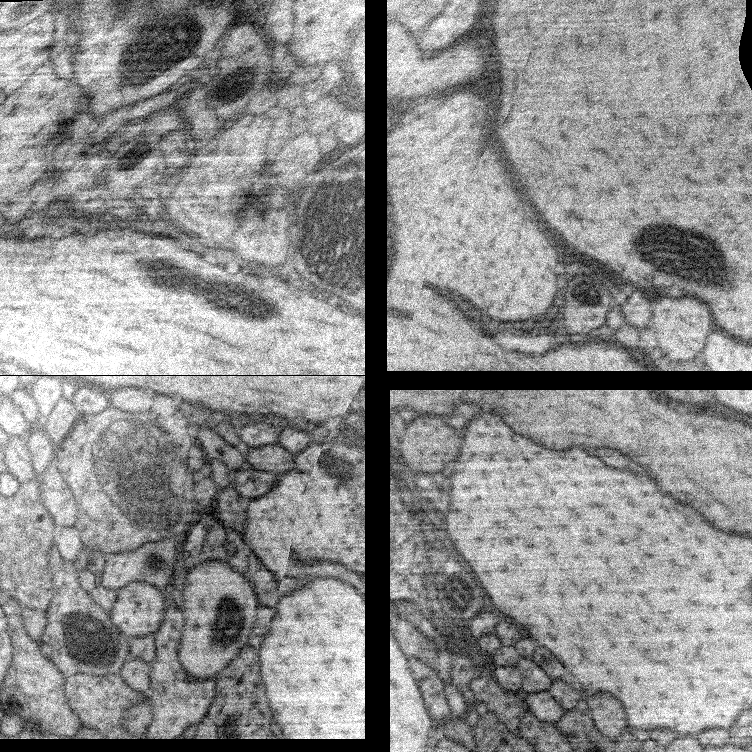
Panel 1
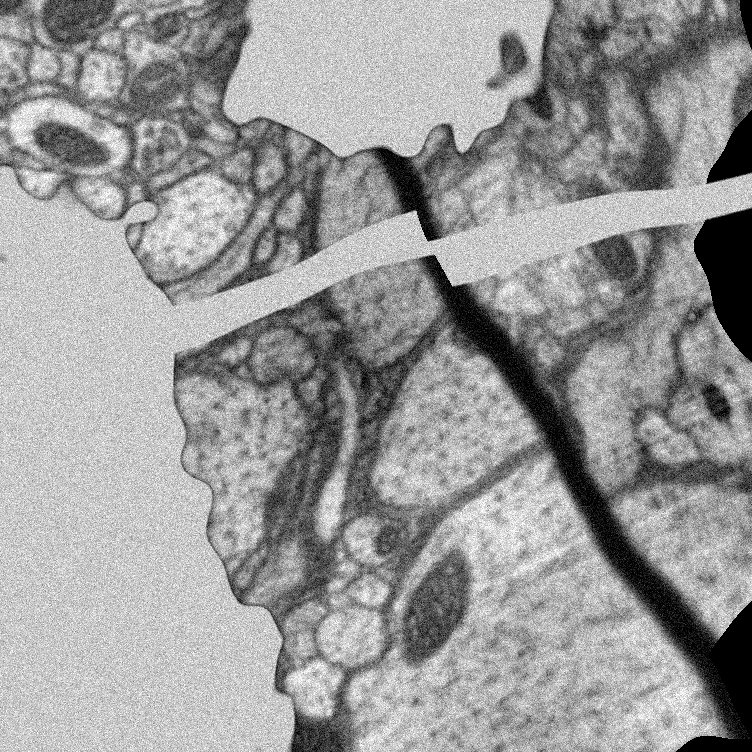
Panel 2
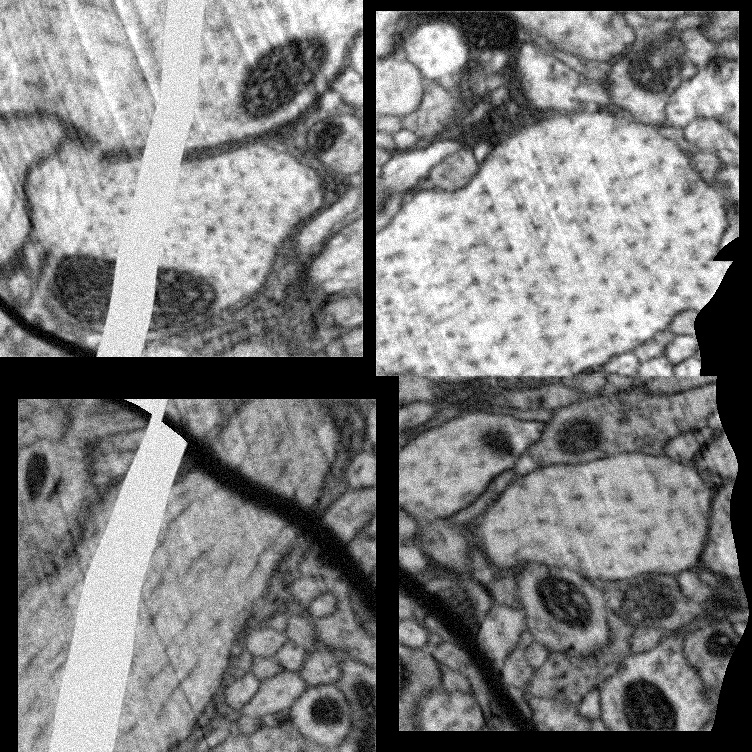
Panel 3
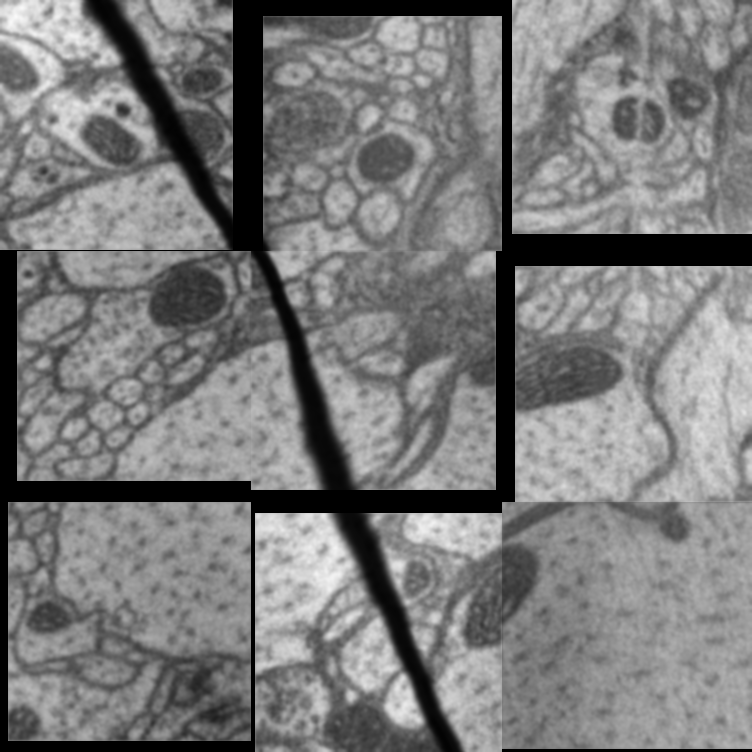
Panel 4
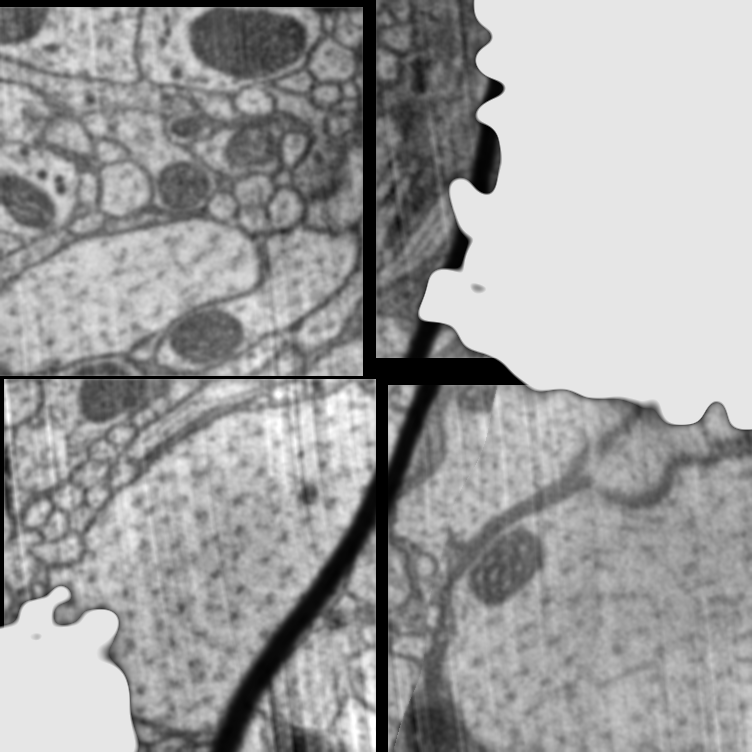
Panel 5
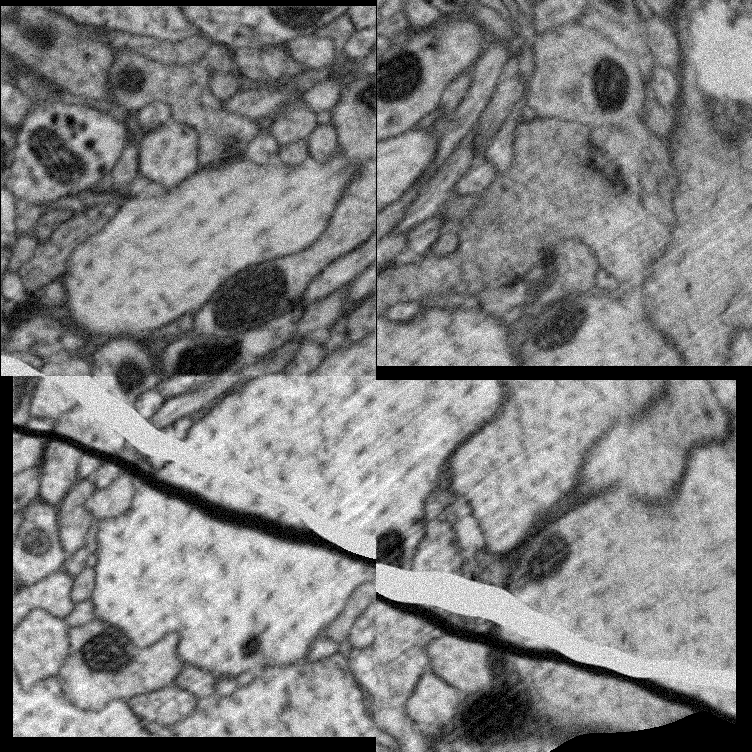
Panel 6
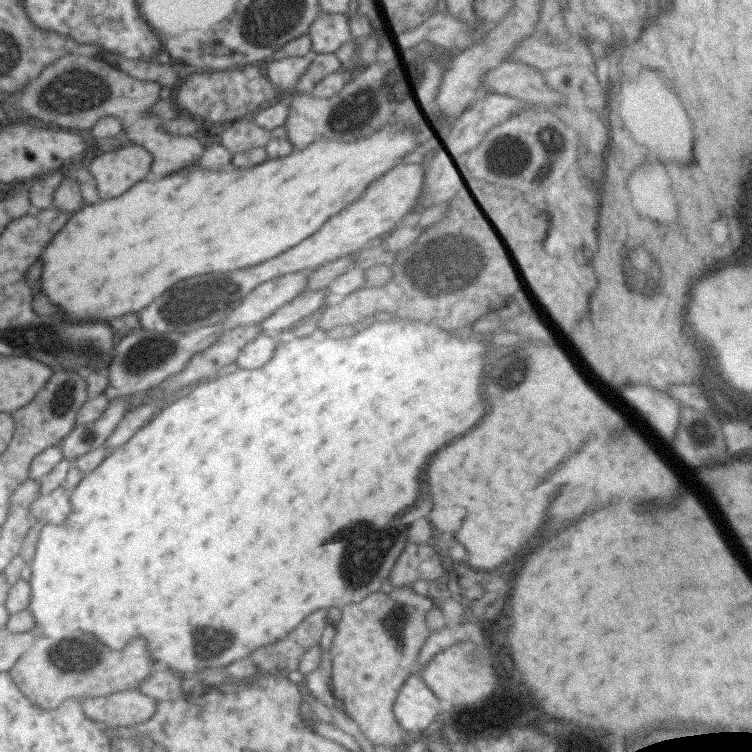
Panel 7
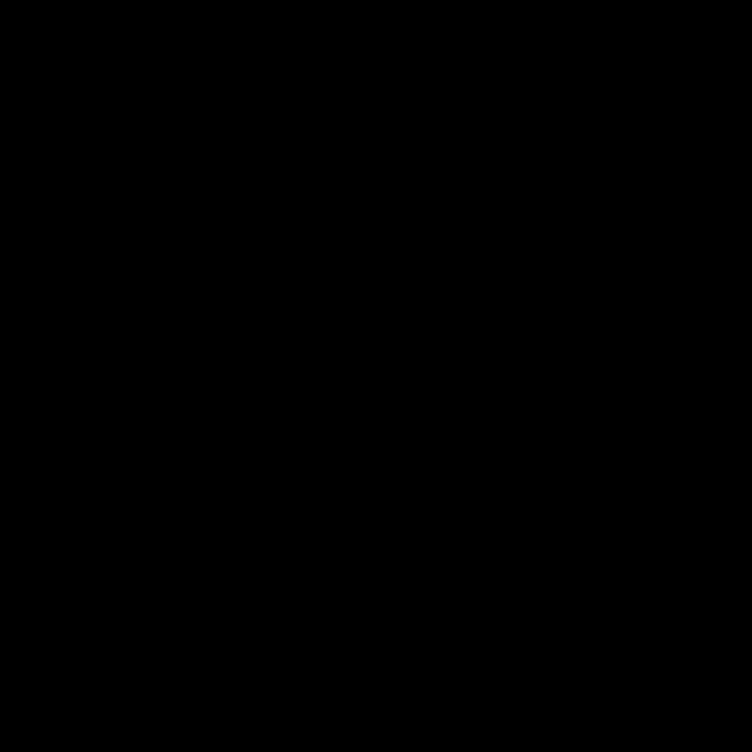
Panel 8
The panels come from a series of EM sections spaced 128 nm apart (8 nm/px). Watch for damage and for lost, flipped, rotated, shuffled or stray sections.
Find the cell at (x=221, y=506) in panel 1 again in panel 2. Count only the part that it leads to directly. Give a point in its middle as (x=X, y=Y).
(x=191, y=162)

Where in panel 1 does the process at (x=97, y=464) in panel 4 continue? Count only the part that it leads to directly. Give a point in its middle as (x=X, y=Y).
(x=607, y=712)

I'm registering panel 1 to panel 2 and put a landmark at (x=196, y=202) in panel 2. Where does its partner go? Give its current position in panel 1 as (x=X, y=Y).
(x=268, y=520)

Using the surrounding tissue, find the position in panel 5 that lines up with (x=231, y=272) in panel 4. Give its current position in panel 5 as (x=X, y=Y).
(x=159, y=362)

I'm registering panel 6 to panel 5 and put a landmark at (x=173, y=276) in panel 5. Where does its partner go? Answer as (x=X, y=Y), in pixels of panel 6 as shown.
(x=217, y=241)

